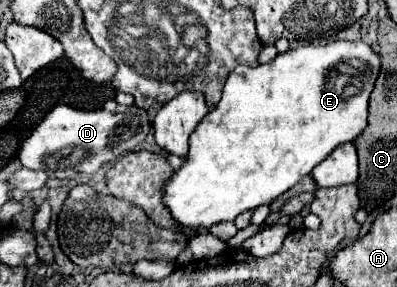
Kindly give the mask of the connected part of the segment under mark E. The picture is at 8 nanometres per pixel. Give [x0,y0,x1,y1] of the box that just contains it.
[163,42,379,228]

